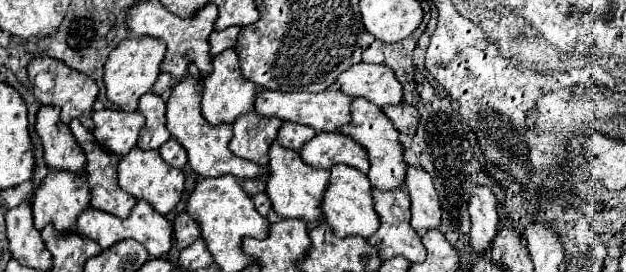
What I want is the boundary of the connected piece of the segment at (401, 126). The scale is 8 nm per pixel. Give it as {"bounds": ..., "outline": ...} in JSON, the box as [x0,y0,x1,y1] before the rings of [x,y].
{"bounds":[382,103,420,137],"outline":[[[400,103],[400,105],[388,105],[382,109],[394,123],[394,127],[400,133],[406,133],[410,137],[414,137],[416,129],[418,129],[418,121],[420,121],[420,113],[416,107],[408,105],[408,103]]]}

